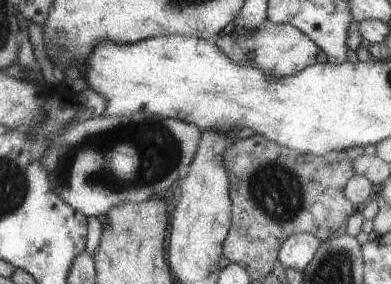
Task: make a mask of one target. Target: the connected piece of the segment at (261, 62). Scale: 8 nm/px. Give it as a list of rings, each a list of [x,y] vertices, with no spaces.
[[[265,19],[265,22],[257,28],[257,31],[247,32],[243,36],[233,36],[231,32],[212,39],[215,44],[222,48],[235,64],[243,66],[253,66],[253,68],[263,69],[267,76],[275,78],[285,78],[286,76],[296,75],[303,68],[310,67],[317,62],[317,52],[319,45],[311,40],[307,33],[301,32],[291,24],[273,24]]]

